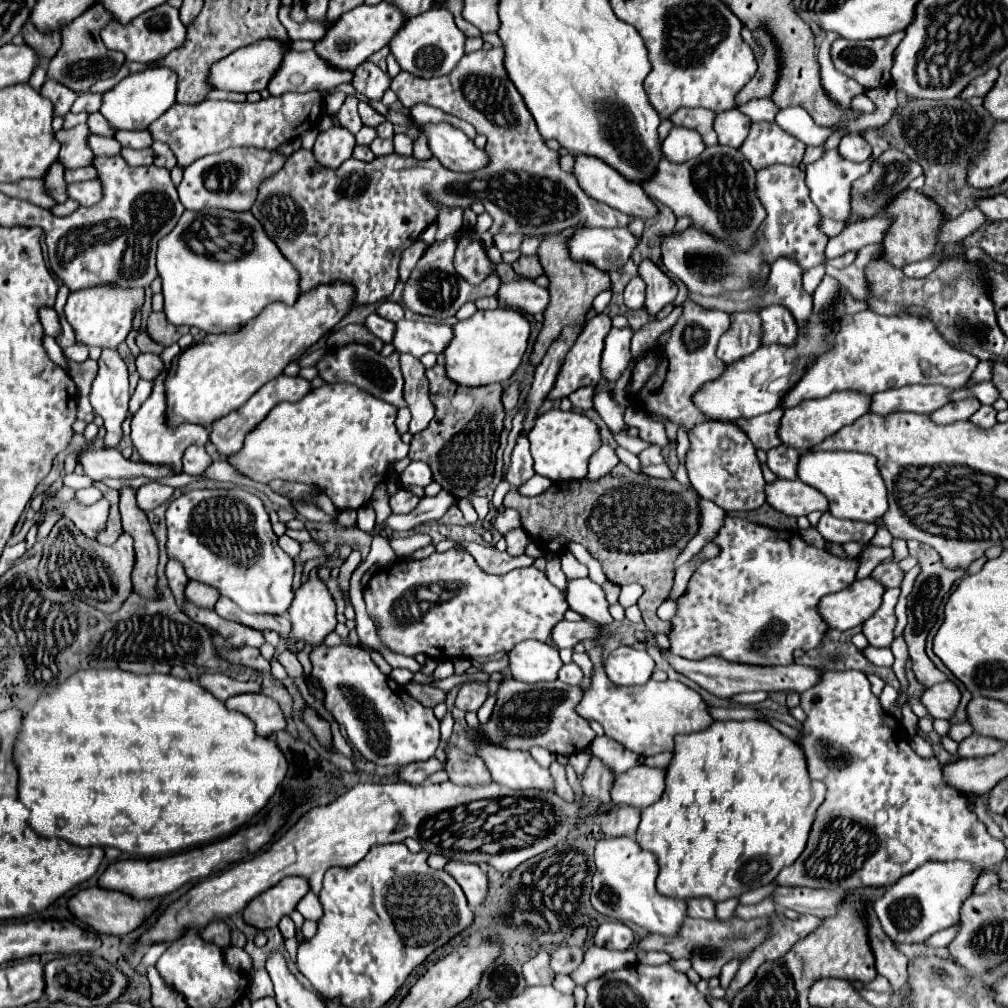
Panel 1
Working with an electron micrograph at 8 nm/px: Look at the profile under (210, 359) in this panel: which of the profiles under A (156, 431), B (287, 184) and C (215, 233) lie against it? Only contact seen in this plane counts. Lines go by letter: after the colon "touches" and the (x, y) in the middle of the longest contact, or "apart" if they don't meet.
A: touches (165, 401)
B: touches (336, 282)
C: touches (255, 317)

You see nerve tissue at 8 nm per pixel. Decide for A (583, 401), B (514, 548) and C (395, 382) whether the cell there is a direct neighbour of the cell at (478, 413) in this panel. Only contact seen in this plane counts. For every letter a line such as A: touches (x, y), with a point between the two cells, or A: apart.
A: apart
B: apart
C: apart

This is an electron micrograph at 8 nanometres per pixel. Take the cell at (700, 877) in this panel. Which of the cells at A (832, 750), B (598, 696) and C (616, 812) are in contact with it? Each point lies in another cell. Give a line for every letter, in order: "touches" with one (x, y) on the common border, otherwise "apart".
A: touches (816, 810)
B: touches (689, 733)
C: touches (639, 822)

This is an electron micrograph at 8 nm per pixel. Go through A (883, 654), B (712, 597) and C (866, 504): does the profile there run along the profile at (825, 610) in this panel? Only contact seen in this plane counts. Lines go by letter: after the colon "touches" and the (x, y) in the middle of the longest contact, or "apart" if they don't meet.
A: apart
B: touches (827, 595)
C: apart

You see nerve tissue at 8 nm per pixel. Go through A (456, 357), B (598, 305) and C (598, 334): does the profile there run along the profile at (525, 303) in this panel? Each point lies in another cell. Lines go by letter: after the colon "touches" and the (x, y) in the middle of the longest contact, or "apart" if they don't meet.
A: touches (515, 309)
B: apart
C: apart

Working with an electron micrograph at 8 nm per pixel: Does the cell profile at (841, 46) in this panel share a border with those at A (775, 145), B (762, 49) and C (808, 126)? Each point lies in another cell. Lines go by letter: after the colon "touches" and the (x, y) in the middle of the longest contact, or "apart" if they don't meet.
A: apart
B: apart
C: apart

